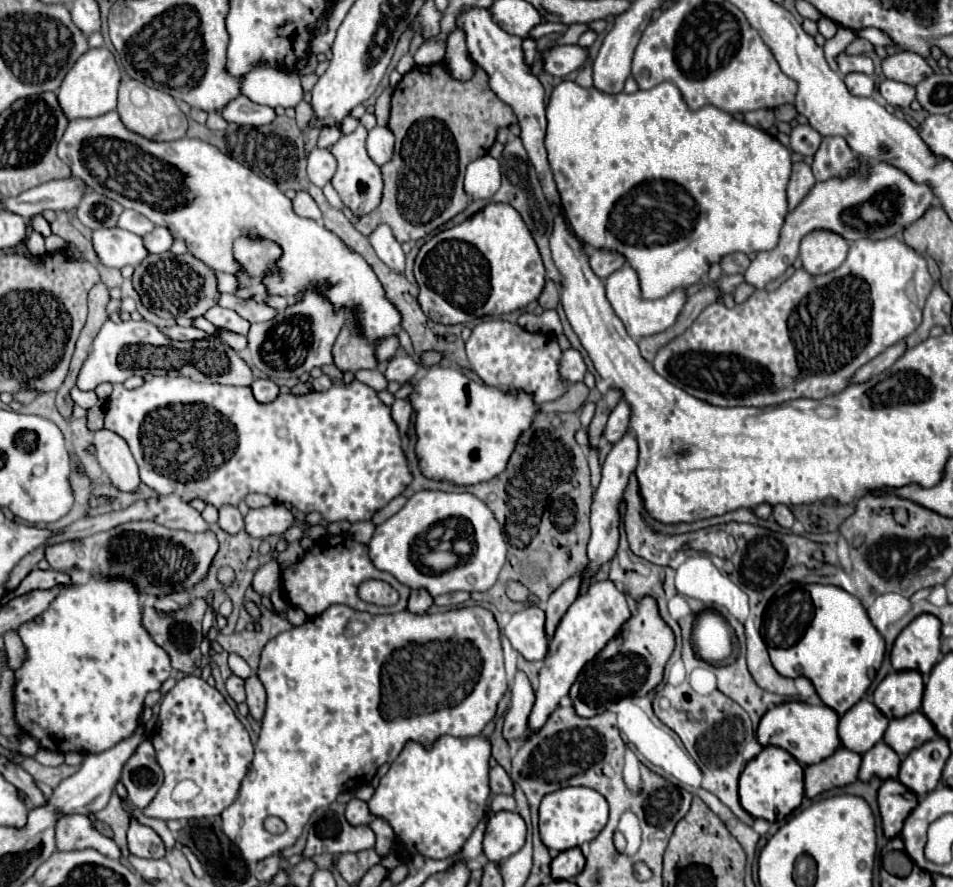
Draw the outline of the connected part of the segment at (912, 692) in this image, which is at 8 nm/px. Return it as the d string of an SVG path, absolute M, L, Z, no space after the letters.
M919 671L889 673L875 689L875 705L887 719L899 719L919 711L923 677Z

